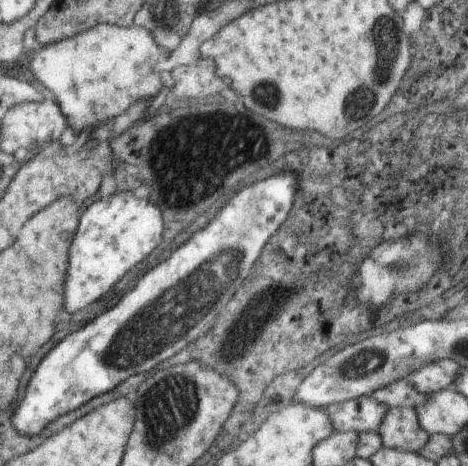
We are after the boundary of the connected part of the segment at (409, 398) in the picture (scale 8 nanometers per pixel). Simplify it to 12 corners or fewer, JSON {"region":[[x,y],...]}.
{"region":[[406,378],[370,394],[393,407],[419,407],[428,395]]}

